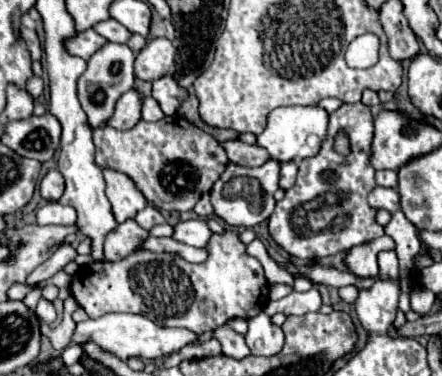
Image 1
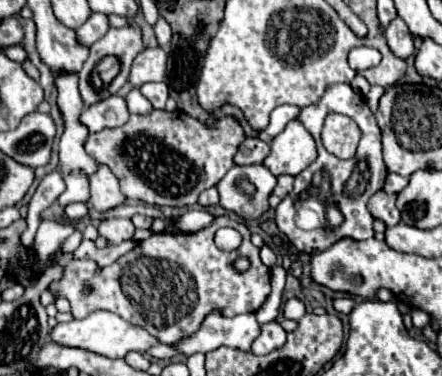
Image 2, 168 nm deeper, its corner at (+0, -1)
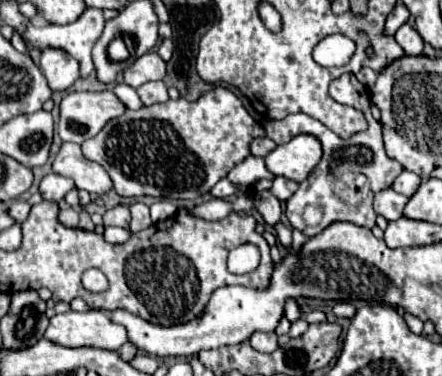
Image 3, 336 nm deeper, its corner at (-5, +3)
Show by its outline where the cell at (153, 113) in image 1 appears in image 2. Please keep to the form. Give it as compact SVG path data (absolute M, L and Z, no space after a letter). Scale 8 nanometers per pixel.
M132 89L126 97L124 97L124 101L126 101L126 107L128 107L128 111L130 113L146 113L146 111L152 111L152 107L150 107L150 101L138 91L138 89Z

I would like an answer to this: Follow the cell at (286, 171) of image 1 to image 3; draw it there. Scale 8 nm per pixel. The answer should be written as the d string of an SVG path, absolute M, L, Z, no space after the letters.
M275 177L273 181L273 187L271 187L271 193L279 199L279 201L287 201L295 191L297 191L299 183L287 179L287 177Z

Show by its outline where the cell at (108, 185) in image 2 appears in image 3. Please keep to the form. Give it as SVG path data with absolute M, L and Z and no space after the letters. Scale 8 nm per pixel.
M63 143L59 155L53 161L53 173L69 177L75 181L77 189L85 189L99 197L107 195L113 189L111 177L99 163L83 157L81 147L75 143Z

